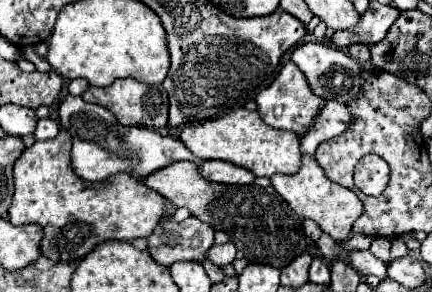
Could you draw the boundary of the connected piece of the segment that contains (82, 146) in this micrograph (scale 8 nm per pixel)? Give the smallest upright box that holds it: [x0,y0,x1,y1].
[58,96,196,182]

